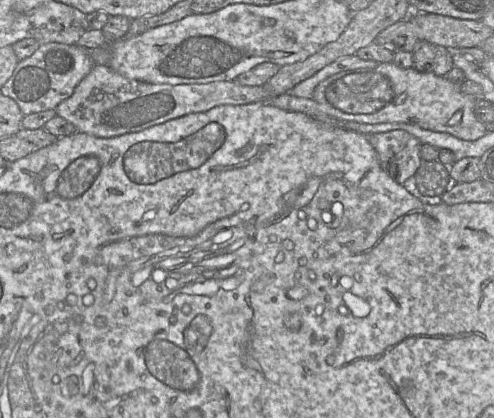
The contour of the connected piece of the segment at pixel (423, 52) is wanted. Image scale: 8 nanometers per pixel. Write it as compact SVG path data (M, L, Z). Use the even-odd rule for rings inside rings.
M420 42L413 52L413 68L420 72L446 76L453 68L453 54L448 48Z

